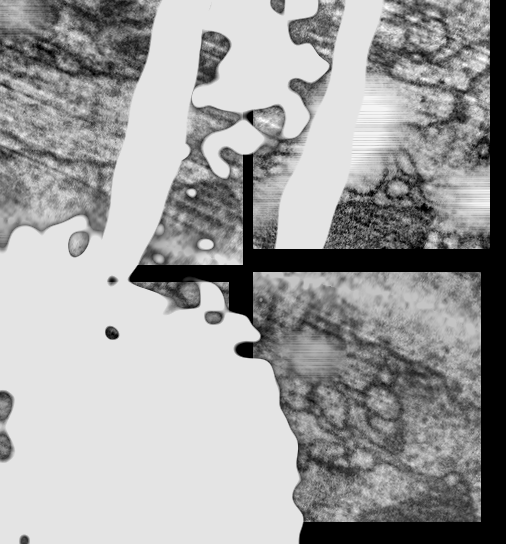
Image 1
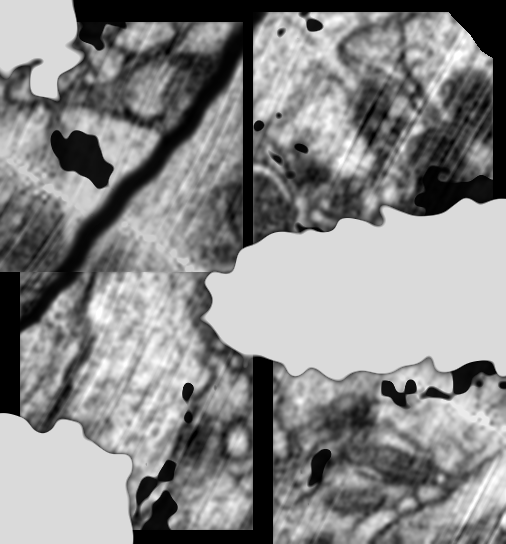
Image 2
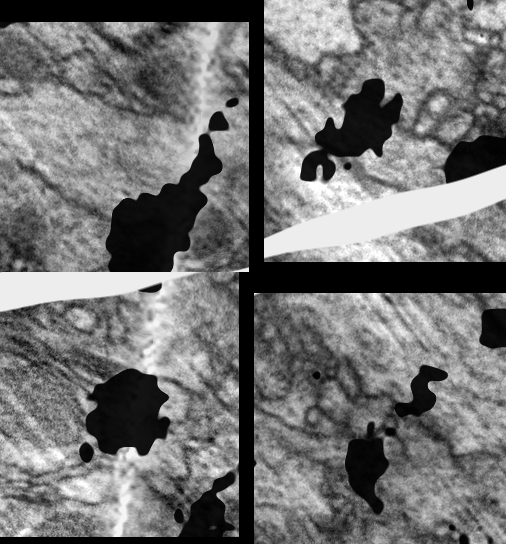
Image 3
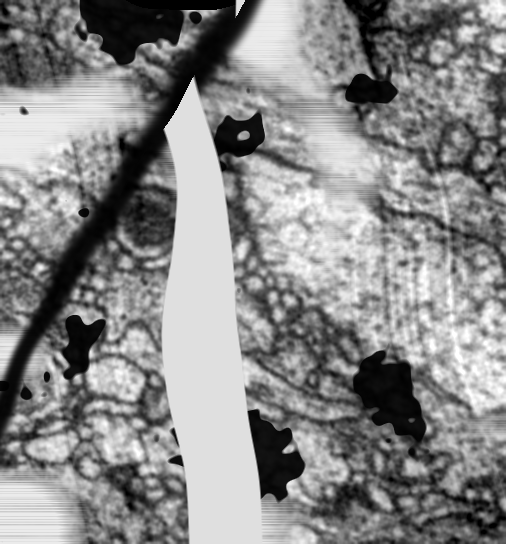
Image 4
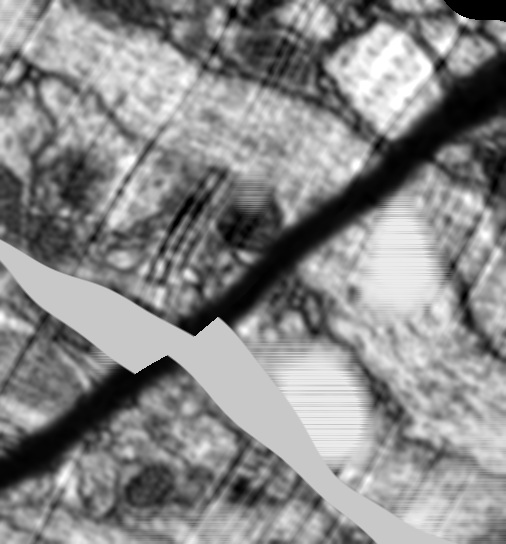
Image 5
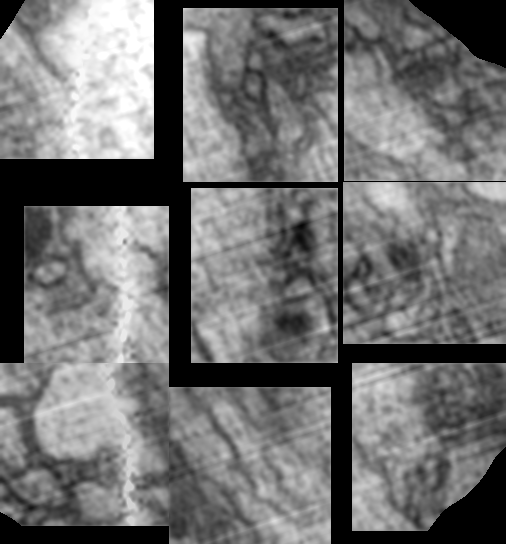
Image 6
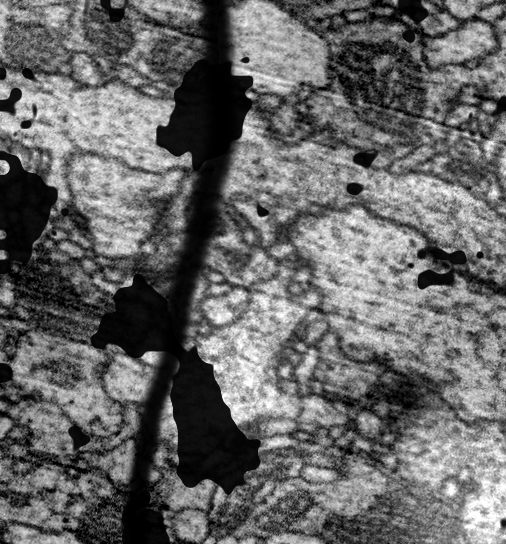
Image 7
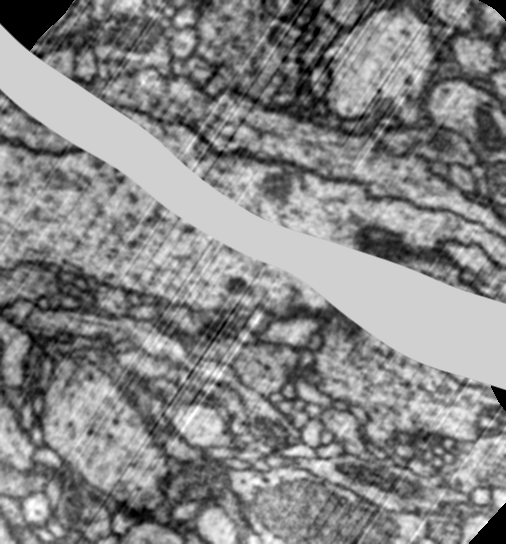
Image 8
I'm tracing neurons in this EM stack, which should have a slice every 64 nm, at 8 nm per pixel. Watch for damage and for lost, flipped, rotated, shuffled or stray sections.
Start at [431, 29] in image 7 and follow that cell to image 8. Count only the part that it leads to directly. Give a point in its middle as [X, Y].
[279, 0]

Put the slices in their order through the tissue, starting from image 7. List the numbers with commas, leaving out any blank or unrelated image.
7, 2, 1, 5, 3, 4, 6, 8

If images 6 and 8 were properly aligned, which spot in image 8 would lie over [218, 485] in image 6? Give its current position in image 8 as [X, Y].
[462, 187]

